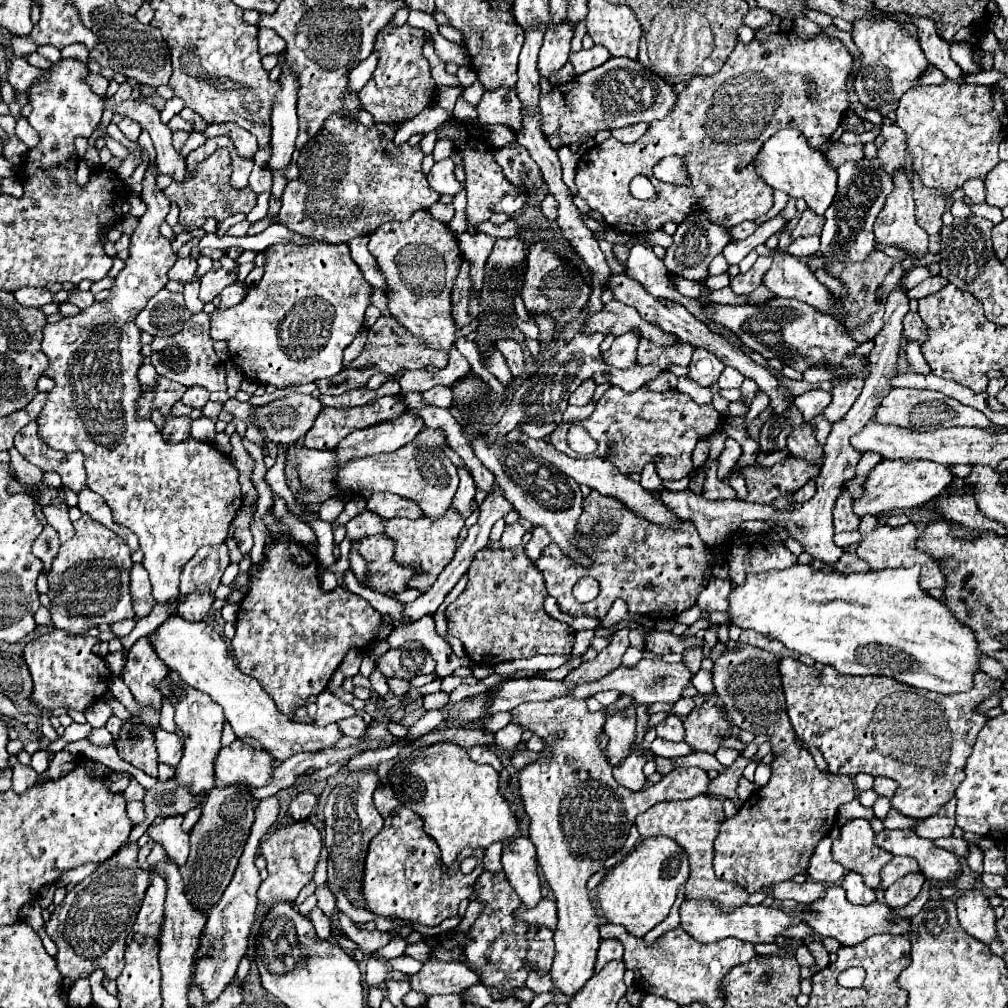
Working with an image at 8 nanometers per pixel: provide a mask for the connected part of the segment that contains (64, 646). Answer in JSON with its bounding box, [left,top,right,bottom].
[23,629,111,711]

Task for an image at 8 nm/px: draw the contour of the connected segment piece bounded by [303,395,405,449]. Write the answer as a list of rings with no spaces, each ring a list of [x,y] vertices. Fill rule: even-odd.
[[[381,397],[373,403],[367,403],[367,405],[361,405],[361,407],[347,407],[347,409],[333,409],[333,407],[325,407],[319,417],[315,419],[313,427],[307,431],[307,435],[303,437],[303,445],[309,447],[309,449],[331,449],[331,447],[337,447],[341,439],[345,439],[349,433],[353,433],[355,429],[361,429],[361,427],[367,427],[367,425],[375,425],[375,423],[381,423],[381,421],[387,421],[387,419],[393,419],[397,415],[405,413],[405,405],[401,401],[401,397]]]

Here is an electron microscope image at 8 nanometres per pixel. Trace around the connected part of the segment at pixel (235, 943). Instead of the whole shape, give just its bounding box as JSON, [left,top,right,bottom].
[195,797,279,1001]

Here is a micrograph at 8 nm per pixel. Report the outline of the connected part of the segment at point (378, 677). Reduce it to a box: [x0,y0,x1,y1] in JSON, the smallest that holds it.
[369,669,389,697]

